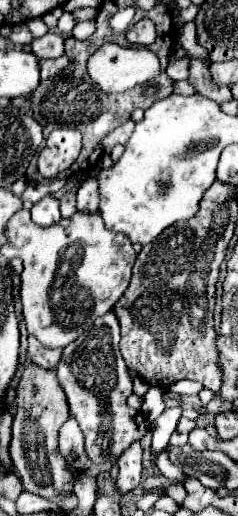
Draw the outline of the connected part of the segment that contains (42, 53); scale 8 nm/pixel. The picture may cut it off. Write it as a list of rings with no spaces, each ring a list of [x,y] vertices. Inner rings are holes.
[[[48,31],[46,35],[34,39],[30,43],[30,49],[38,59],[56,59],[64,53],[64,37],[60,33]]]

